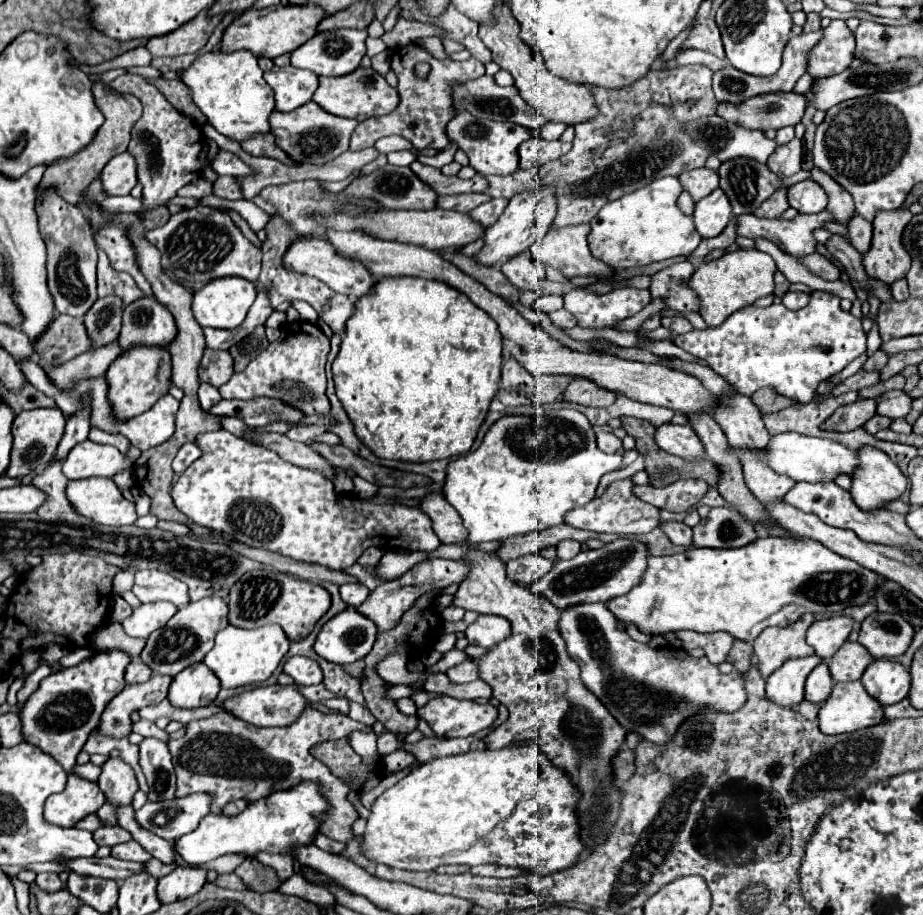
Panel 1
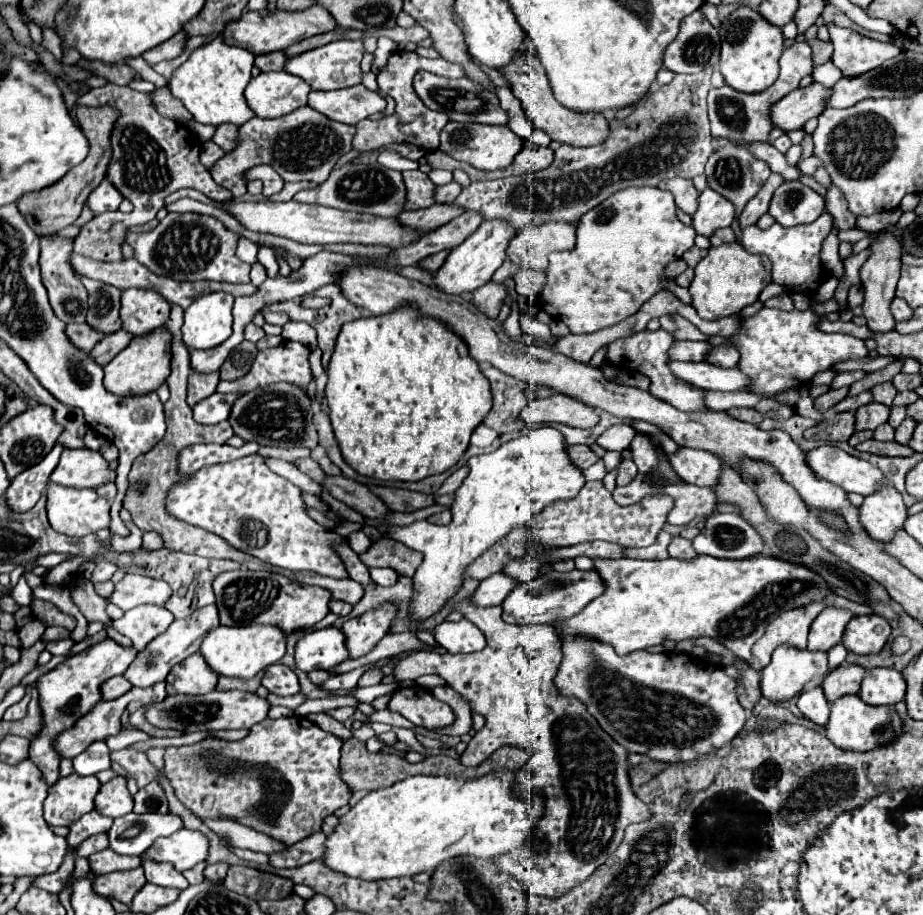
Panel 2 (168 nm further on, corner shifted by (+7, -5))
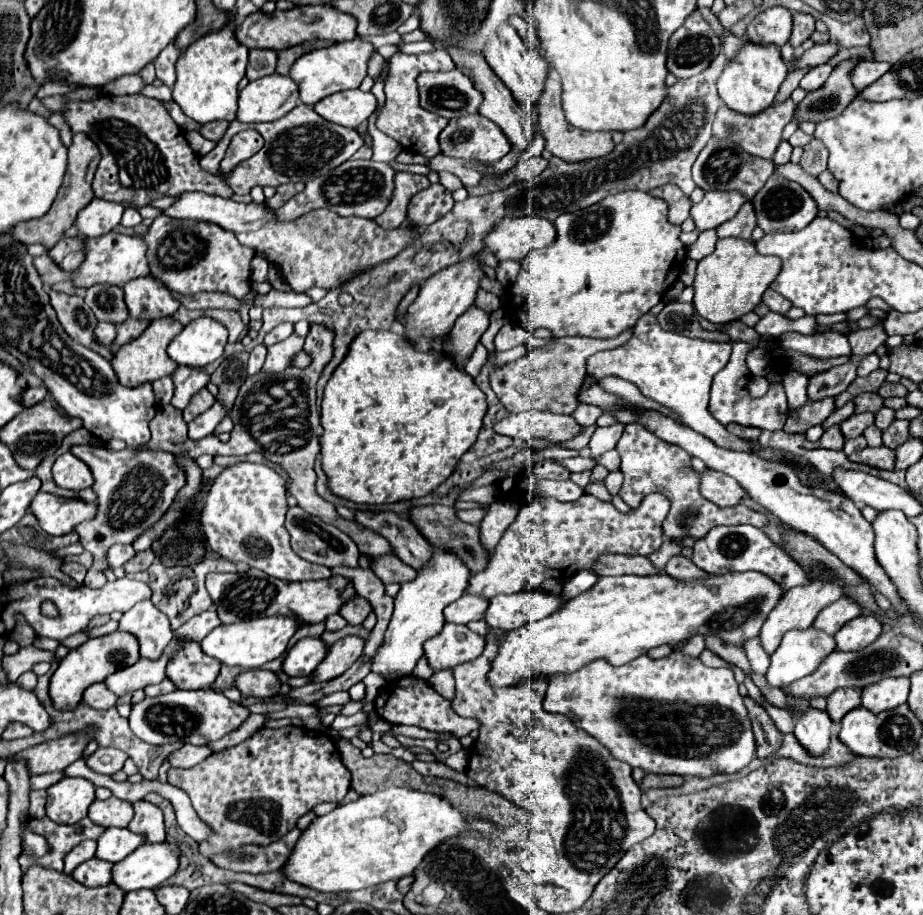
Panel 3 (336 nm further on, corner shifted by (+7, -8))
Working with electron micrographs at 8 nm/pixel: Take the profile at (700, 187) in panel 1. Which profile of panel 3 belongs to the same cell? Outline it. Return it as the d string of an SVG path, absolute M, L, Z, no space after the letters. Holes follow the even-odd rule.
M666 184L662 188L656 188L650 192L656 198L662 198L668 204L668 222L670 224L682 224L688 216L690 216L690 208L692 202L688 196L684 196L684 192L680 192L680 188Z

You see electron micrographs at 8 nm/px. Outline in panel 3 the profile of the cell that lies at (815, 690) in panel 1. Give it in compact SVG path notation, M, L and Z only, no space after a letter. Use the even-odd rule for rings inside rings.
M810 708L804 712L804 716L796 722L794 736L800 742L800 746L810 756L824 756L824 752L830 746L830 734L832 734L832 720L826 712Z

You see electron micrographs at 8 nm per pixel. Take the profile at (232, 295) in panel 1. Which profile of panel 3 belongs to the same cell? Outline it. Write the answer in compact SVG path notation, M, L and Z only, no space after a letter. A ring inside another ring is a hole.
M196 318L170 342L168 356L178 366L202 368L222 356L228 332L212 318Z

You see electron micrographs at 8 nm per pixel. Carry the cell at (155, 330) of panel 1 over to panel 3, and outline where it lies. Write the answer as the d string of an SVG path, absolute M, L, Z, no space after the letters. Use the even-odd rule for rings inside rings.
M154 276L130 280L124 286L126 304L132 318L140 320L158 320L164 316L172 316L180 302L172 296L170 288Z

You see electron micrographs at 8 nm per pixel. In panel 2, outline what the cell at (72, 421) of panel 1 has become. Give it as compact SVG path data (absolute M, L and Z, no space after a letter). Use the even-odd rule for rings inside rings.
M60 443L54 445L54 449L36 465L32 465L30 469L26 469L24 473L20 473L18 477L12 479L8 491L6 491L6 499L12 511L28 511L36 505L36 501L40 499L42 491L48 485L48 477L50 473L56 469L60 453L64 451L64 447Z

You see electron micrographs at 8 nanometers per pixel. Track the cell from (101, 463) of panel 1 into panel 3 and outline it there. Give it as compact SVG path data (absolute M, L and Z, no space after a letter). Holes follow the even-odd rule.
M70 452L56 458L52 466L52 476L60 488L68 490L82 490L92 486L92 474L88 466Z

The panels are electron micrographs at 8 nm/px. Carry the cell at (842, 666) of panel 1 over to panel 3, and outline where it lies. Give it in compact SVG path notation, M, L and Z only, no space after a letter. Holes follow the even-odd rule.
M842 688L842 690L836 690L830 698L828 698L828 714L832 718L832 722L840 724L840 720L844 718L844 714L848 714L850 710L858 708L862 704L862 698L860 698L860 690L858 688Z

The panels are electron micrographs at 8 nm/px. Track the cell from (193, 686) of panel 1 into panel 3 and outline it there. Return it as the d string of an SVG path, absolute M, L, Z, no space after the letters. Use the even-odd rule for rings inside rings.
M186 642L166 664L166 676L180 690L210 688L220 672L220 662L202 652L198 642Z

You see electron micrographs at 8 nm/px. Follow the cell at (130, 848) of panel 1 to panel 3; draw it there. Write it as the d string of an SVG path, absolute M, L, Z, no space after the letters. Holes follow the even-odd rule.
M90 858L88 862L82 862L74 872L72 878L88 888L98 888L104 884L110 884L112 880L112 864L104 864L104 860Z

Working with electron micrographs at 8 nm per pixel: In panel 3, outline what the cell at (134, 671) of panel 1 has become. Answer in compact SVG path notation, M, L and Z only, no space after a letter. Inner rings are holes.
M98 682L98 684L92 684L92 686L88 686L88 688L84 690L82 700L84 700L88 706L92 706L92 708L102 708L102 710L106 710L106 708L112 708L112 706L116 704L118 696L112 696L112 692L108 692L108 688L104 688L102 682Z

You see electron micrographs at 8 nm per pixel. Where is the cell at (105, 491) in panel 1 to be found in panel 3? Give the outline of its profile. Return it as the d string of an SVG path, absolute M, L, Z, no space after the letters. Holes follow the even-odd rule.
M38 492L34 496L34 500L30 502L30 512L38 518L40 522L40 528L50 534L50 536L62 536L62 534L68 534L74 530L76 524L84 522L84 520L92 520L94 512L96 512L96 504L94 502L82 502L78 498L60 498L60 496L54 496L54 494L48 494L48 492Z

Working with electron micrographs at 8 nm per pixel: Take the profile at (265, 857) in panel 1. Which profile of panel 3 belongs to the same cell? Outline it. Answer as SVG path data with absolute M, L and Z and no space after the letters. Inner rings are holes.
M284 726L260 728L248 740L234 748L210 754L194 768L170 768L168 782L190 796L198 818L210 826L212 834L200 842L198 852L202 856L212 856L216 852L226 852L228 848L238 848L240 844L270 844L272 840L280 840L284 832L296 828L296 820L310 812L312 806L322 802L340 802L350 788L350 772L344 768L336 744L326 732Z

